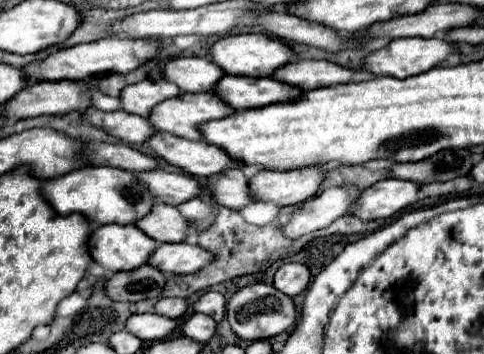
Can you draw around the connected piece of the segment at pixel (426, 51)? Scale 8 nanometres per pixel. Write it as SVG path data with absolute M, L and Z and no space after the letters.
M421 37L395 39L389 45L385 45L383 49L371 51L363 59L363 69L369 71L373 77L387 75L387 77L395 77L395 79L407 79L407 77L413 77L413 75L433 69L435 65L445 61L451 53L455 53L455 47L443 39L435 39L435 37L431 37L431 39L421 39Z

